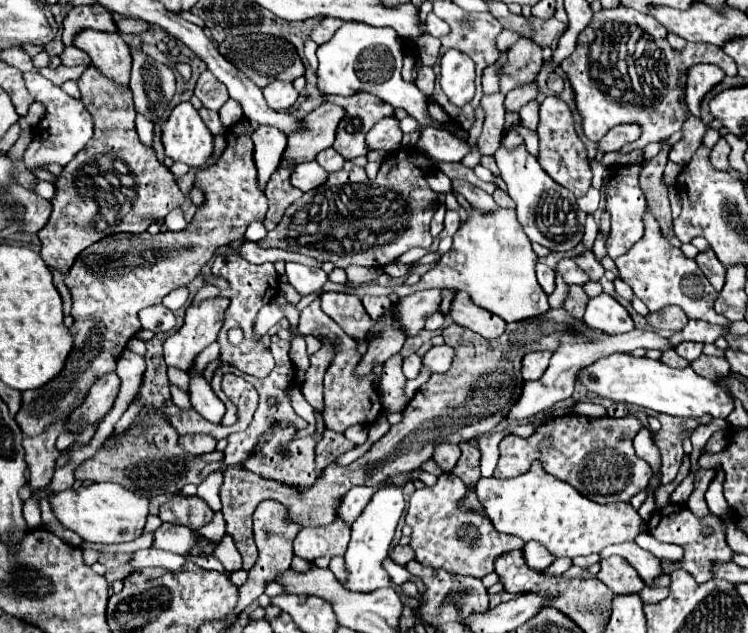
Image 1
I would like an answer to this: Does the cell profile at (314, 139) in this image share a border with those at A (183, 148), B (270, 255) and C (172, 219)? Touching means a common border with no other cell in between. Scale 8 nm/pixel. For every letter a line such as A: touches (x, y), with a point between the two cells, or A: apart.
A: apart
B: apart
C: apart

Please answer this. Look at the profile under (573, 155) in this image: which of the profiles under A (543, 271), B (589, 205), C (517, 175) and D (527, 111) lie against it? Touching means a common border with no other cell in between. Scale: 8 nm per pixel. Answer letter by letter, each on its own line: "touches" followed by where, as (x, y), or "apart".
A: apart
B: touches (586, 193)
C: touches (553, 179)
D: touches (538, 117)

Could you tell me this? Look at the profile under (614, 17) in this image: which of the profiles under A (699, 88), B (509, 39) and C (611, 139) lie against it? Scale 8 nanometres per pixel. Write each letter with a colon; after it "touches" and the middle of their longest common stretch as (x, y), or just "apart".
A: touches (707, 63)
B: apart
C: touches (624, 123)

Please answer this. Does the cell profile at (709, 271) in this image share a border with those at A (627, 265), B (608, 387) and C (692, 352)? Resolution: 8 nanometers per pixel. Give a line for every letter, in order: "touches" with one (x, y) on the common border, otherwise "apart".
A: touches (705, 276)
B: apart
C: apart

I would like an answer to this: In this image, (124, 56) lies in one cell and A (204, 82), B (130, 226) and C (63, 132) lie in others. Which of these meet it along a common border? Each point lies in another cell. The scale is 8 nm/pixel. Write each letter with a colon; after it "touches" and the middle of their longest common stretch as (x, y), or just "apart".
A: apart
B: touches (109, 77)
C: apart

